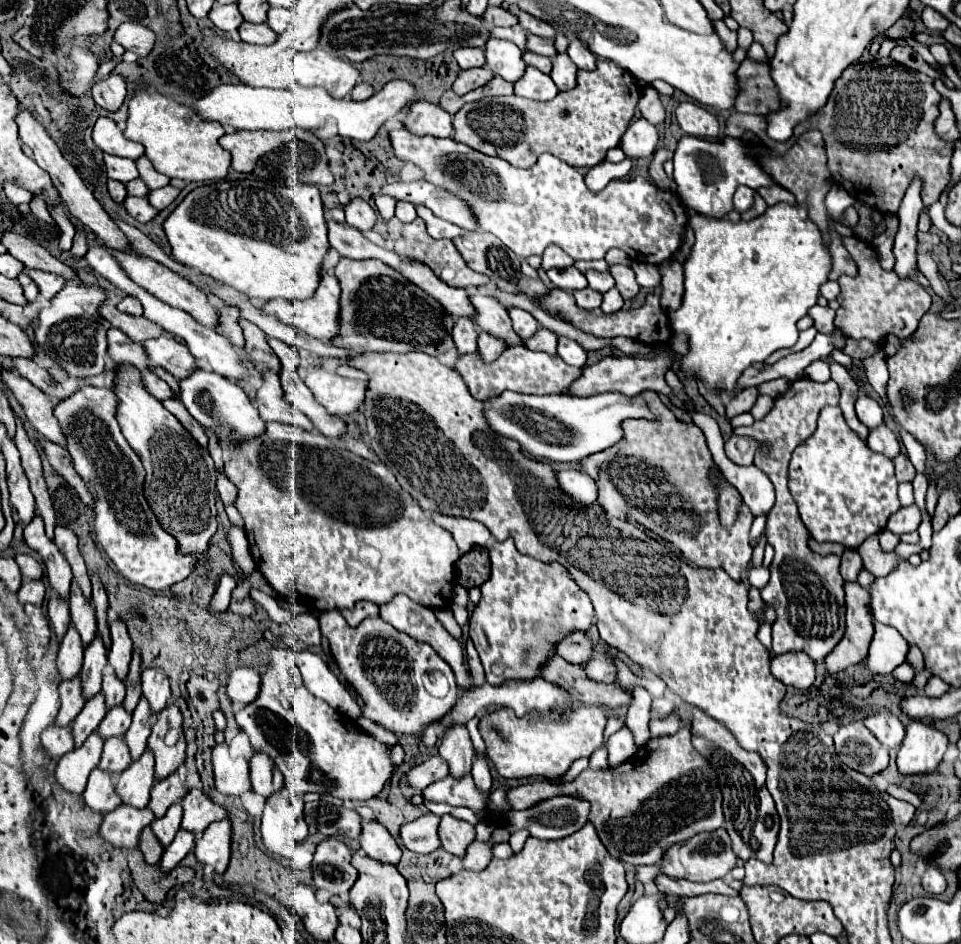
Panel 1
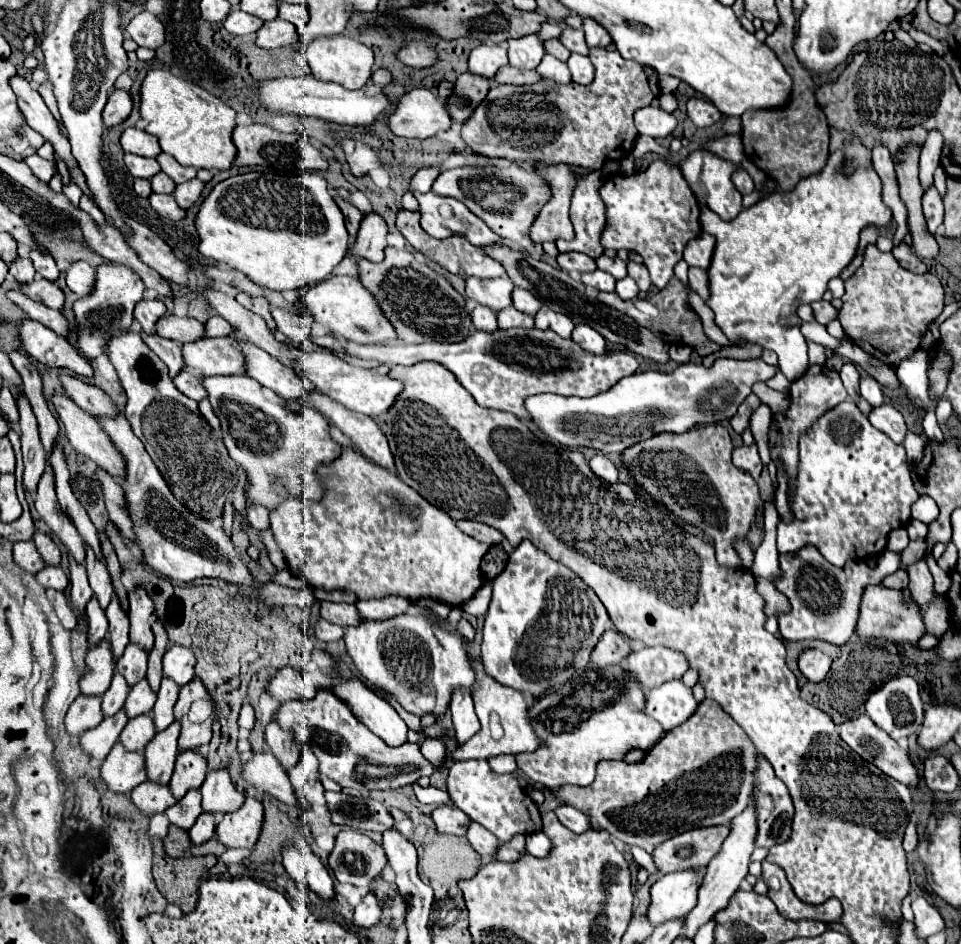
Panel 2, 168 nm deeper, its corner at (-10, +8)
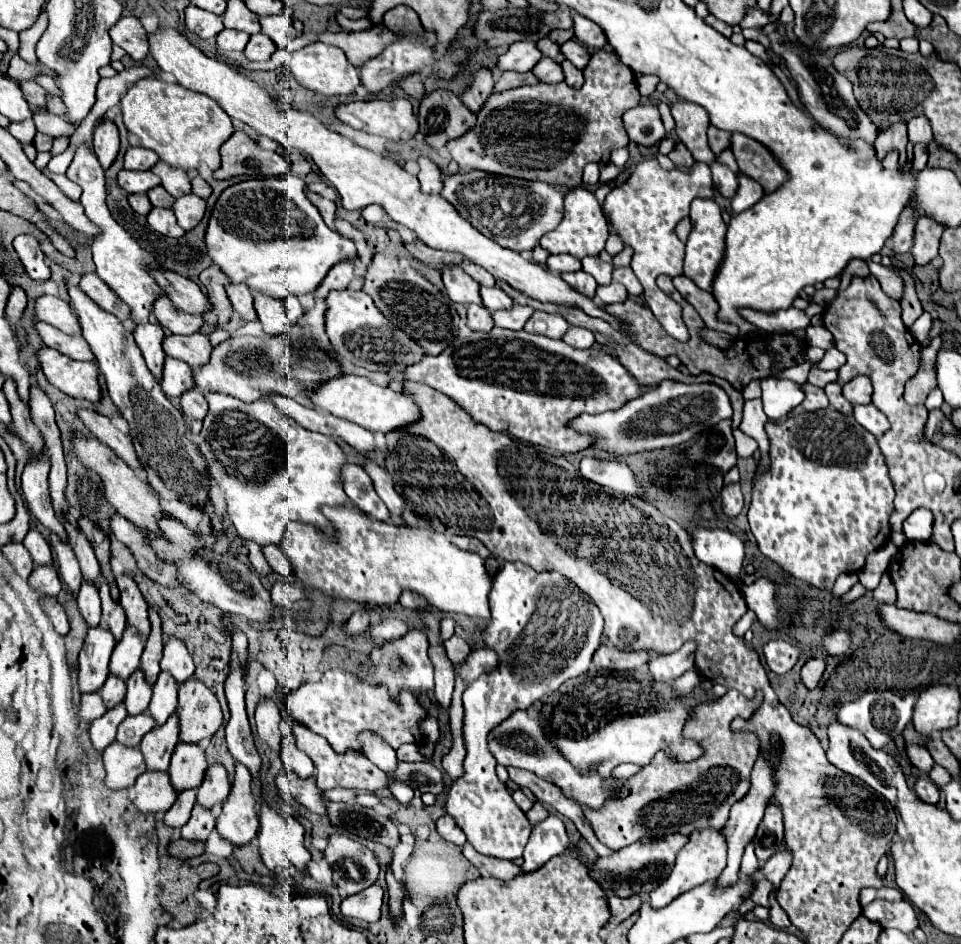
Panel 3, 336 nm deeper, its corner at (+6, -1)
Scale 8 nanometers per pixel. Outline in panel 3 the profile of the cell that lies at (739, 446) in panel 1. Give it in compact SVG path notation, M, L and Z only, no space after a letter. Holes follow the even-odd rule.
M730 484L722 490L722 510L730 518L738 518L744 508L744 498L740 492L740 484Z

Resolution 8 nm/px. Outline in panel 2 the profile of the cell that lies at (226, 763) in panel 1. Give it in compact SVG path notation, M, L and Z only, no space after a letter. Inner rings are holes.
M268 751L252 753L250 759L240 763L240 769L246 783L286 805L296 807L296 797L292 797L292 787L288 785L288 773L280 769L280 763Z

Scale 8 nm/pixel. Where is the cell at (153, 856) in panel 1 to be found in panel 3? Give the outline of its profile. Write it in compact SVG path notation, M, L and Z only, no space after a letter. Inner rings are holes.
M176 838L170 842L168 852L176 854L178 858L192 858L192 856L202 856L206 850L204 842L192 842L192 840L184 840L184 838Z

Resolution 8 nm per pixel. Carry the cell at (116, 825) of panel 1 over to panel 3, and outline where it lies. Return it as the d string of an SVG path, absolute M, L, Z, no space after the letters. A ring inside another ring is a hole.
M144 772L142 776L138 776L134 790L134 804L140 808L140 812L166 812L178 796L168 772Z

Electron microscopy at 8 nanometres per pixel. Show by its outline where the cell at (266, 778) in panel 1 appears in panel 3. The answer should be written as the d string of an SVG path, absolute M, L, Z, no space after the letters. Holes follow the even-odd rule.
M262 698L256 708L256 728L258 728L260 740L266 742L272 750L278 750L280 722L282 722L282 710L276 704L276 700Z

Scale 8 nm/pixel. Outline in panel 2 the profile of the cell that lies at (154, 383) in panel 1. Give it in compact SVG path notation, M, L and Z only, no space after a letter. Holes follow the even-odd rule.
M182 369L172 381L180 393L184 393L186 397L190 397L194 401L200 401L206 397L206 393L202 389L202 381L198 377L194 377L192 373L188 373L186 369Z

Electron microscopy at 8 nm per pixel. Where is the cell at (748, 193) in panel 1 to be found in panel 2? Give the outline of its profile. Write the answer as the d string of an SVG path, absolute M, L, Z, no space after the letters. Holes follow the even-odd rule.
M738 169L738 171L734 171L734 175L732 175L732 181L734 181L736 189L738 189L742 195L748 195L748 193L752 193L752 191L754 191L752 177L750 177L750 175L748 175L744 169Z

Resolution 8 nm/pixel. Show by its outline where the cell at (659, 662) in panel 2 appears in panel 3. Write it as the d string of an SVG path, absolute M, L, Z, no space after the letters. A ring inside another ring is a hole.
M690 640L678 652L652 656L648 662L648 670L652 672L652 678L656 682L672 682L674 678L680 678L686 670L694 666L694 656L696 656L696 642Z

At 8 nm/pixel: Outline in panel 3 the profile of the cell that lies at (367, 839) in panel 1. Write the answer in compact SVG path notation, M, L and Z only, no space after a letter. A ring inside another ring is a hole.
M388 870L386 880L388 880L388 888L390 888L390 910L392 910L392 918L396 918L400 914L400 910L402 910L404 890L402 890L402 884L394 878L392 870Z

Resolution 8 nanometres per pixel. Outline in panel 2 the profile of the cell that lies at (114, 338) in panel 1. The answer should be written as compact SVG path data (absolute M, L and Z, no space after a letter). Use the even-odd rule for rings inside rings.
M140 331L140 335L142 335L142 341L166 363L166 367L170 369L170 375L174 377L184 365L180 361L180 343L164 339L164 337L158 337L158 335L148 335L144 331Z

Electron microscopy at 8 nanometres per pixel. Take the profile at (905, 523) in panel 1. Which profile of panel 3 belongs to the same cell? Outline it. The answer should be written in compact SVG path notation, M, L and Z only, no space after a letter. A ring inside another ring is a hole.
M928 508L914 510L904 522L904 536L908 540L928 540L932 536L934 516Z

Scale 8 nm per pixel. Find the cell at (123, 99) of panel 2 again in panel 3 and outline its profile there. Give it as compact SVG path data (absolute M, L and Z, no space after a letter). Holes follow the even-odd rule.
M104 120L102 124L96 126L94 130L94 154L98 156L100 164L104 170L108 170L112 166L112 162L116 160L118 156L118 150L120 150L120 140L118 140L118 128L110 122L110 120Z

